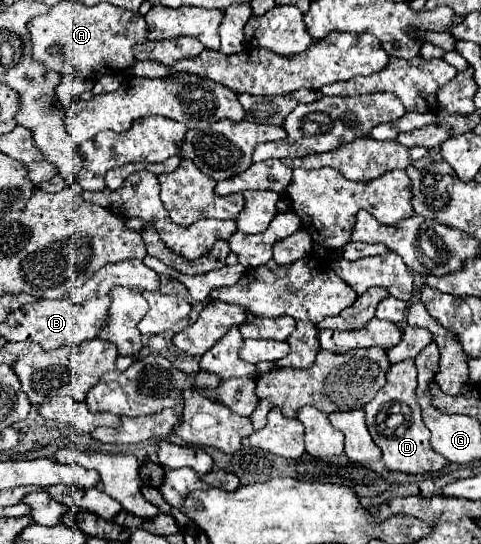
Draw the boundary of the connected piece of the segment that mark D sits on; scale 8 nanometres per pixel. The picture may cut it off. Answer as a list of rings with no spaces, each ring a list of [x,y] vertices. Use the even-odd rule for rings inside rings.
[[[411,361],[395,363],[387,371],[385,387],[375,395],[375,399],[371,403],[367,403],[363,407],[369,433],[381,449],[387,469],[411,473],[411,475],[439,471],[447,463],[447,459],[443,455],[435,453],[429,445],[429,429],[423,423],[421,407],[415,399],[415,387],[417,387],[415,365]]]

